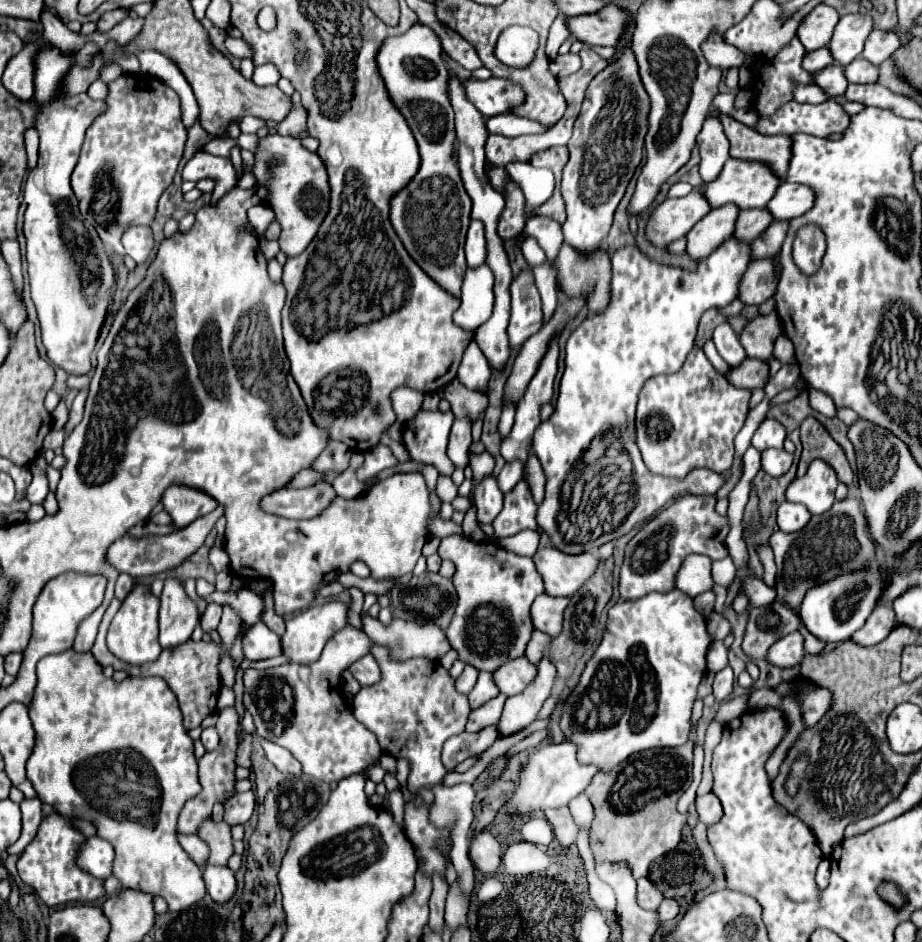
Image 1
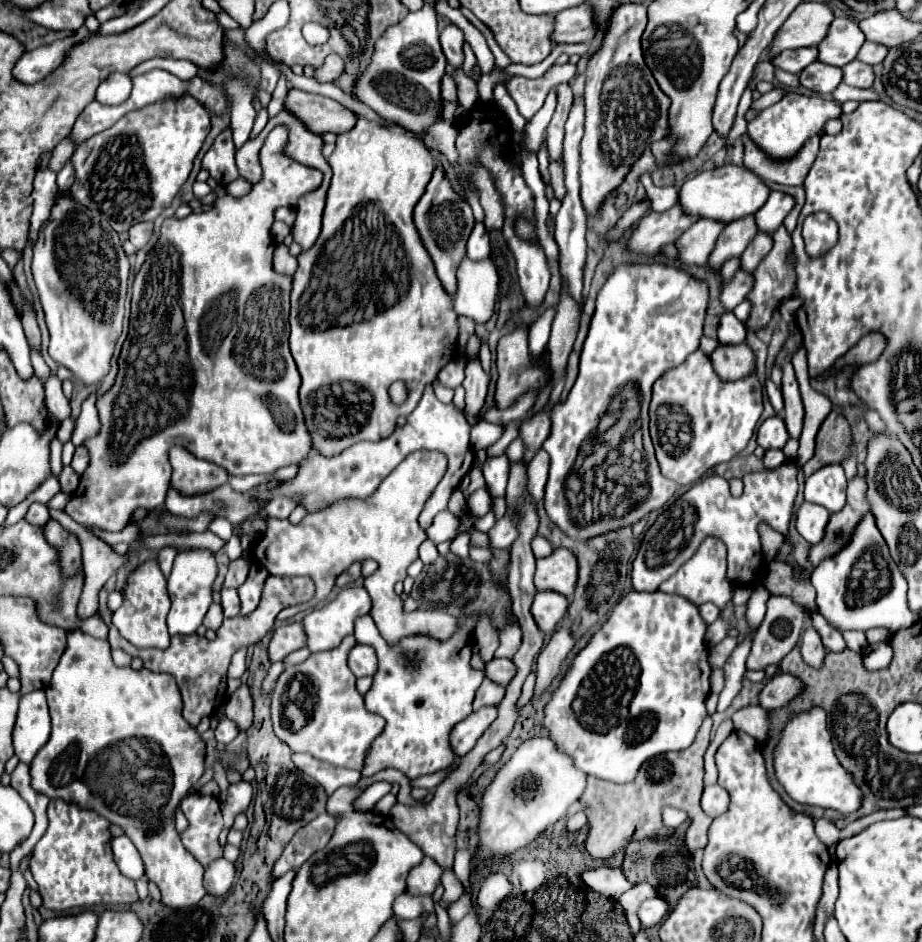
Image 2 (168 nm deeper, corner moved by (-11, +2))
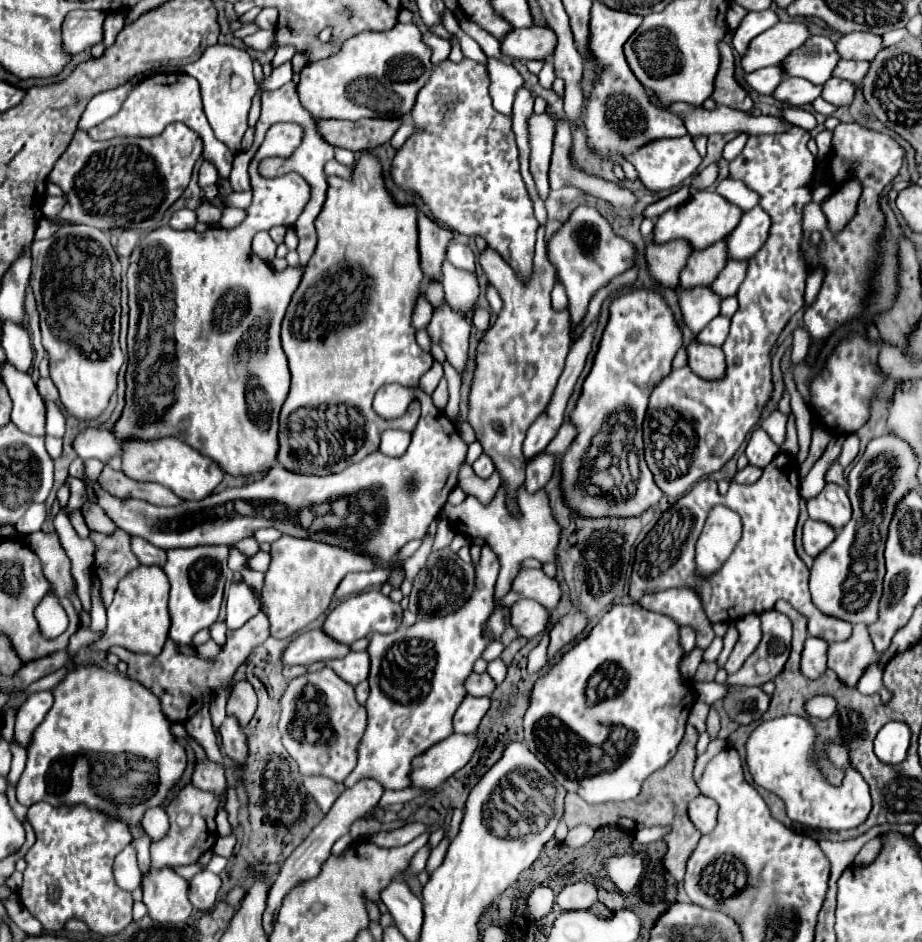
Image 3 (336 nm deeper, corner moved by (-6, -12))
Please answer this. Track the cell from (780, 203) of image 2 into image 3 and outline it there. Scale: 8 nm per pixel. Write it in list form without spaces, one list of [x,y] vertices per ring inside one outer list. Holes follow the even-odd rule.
[[[756,206],[744,212],[736,230],[726,238],[730,258],[750,260],[750,256],[754,256],[758,248],[762,248],[768,234],[770,234],[770,216],[766,216],[762,208]]]

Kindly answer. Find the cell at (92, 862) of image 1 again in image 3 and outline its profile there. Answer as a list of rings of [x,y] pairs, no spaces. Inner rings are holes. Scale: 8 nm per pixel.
[[[126,846],[114,860],[114,880],[122,890],[134,892],[140,888],[140,876],[142,874],[136,864],[136,852],[132,846]]]

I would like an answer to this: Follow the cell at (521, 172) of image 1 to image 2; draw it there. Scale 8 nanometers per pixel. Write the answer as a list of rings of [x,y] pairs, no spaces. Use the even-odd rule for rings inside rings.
[[[551,88],[547,98],[545,98],[545,104],[543,108],[535,114],[535,120],[529,120],[527,126],[525,126],[525,136],[523,134],[513,134],[513,142],[523,142],[527,150],[531,152],[537,152],[541,142],[543,142],[543,132],[547,130],[549,126],[549,120],[555,112],[555,106],[557,106],[557,90]]]

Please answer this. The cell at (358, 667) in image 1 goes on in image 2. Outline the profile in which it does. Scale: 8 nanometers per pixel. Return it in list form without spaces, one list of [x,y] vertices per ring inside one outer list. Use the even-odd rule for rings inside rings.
[[[355,644],[349,652],[347,664],[351,668],[351,672],[361,678],[361,676],[373,676],[377,670],[377,656],[375,650],[367,644]]]

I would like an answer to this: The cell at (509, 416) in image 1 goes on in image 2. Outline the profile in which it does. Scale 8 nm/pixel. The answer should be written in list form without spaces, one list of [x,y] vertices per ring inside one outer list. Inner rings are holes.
[[[547,308],[531,326],[529,330],[529,346],[531,346],[531,354],[541,354],[543,348],[547,346],[549,340],[549,330],[551,330],[551,322],[555,318],[555,308]]]

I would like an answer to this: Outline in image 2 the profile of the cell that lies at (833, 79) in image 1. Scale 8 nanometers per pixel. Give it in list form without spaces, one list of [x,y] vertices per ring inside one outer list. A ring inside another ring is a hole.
[[[811,62],[811,66],[799,72],[799,82],[803,88],[817,94],[831,94],[843,80],[841,68],[833,68],[821,62]]]

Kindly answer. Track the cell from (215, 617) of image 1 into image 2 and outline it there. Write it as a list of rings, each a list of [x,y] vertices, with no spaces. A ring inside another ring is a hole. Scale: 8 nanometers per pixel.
[[[225,588],[221,592],[221,606],[225,610],[225,618],[231,618],[231,616],[239,614],[241,600],[239,600],[239,594],[237,594],[237,588]]]

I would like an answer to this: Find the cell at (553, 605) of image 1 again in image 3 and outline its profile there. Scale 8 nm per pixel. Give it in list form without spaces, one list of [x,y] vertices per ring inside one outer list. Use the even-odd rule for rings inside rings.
[[[518,600],[510,608],[510,622],[514,624],[520,636],[524,636],[526,640],[532,640],[548,632],[550,614],[534,600]]]

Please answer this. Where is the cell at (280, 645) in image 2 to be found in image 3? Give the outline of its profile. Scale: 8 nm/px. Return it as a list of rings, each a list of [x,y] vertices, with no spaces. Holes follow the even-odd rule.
[[[306,630],[306,632],[300,632],[294,640],[290,640],[290,644],[282,654],[282,664],[284,666],[312,664],[312,662],[330,660],[330,658],[342,658],[348,652],[350,652],[348,646],[336,644],[322,630]]]

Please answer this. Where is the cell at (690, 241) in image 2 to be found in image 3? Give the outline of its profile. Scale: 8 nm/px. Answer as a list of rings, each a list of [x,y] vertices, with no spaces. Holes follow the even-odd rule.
[[[672,240],[670,244],[648,244],[646,260],[650,274],[662,286],[680,286],[680,272],[686,268],[686,260],[690,256],[690,248],[682,244],[682,240]]]

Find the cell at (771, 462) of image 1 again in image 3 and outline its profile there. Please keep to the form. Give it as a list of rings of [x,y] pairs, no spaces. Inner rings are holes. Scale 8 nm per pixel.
[[[746,466],[744,470],[738,470],[738,474],[734,476],[736,482],[742,482],[742,484],[754,484],[756,480],[760,480],[762,476],[762,468],[758,466]]]

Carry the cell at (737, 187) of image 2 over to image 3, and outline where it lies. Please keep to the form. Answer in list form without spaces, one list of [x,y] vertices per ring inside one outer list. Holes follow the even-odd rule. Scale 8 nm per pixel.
[[[696,190],[690,200],[686,200],[686,204],[680,204],[678,208],[670,208],[668,212],[664,212],[654,226],[654,242],[664,244],[676,238],[686,238],[694,250],[702,250],[708,248],[710,244],[718,242],[718,240],[726,240],[726,236],[738,226],[738,220],[742,218],[742,208],[734,206],[732,202],[728,202],[724,196],[720,196],[718,192],[712,190]]]

